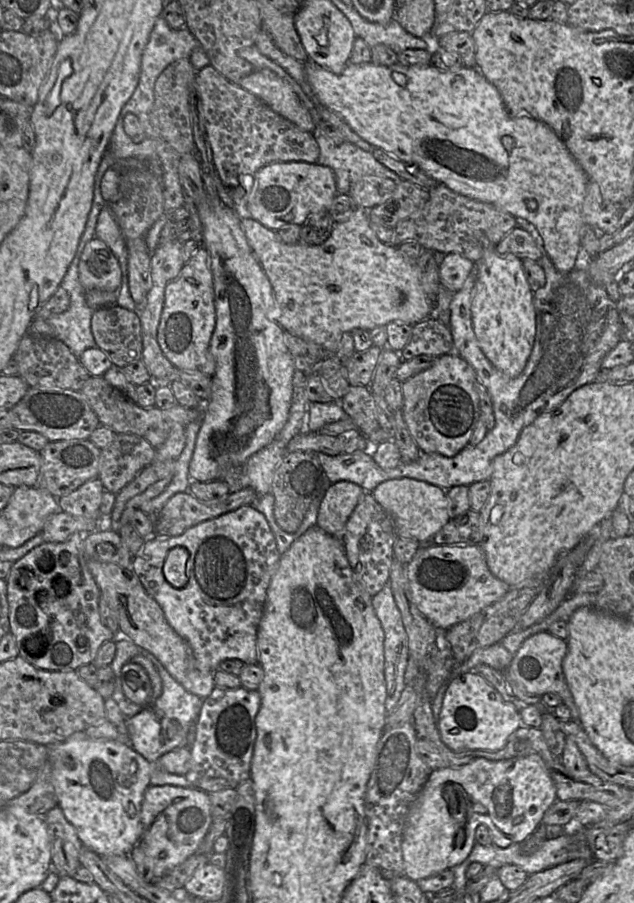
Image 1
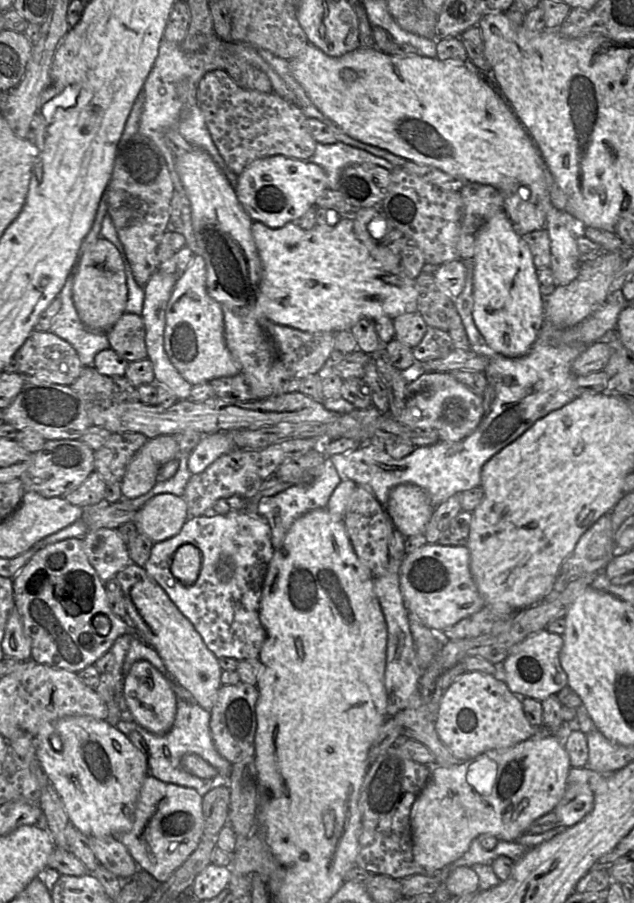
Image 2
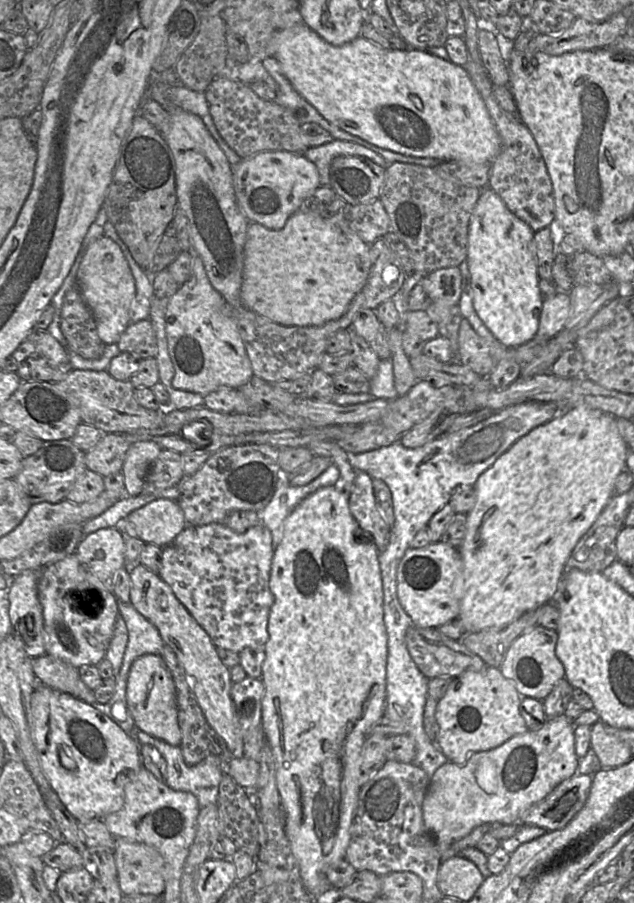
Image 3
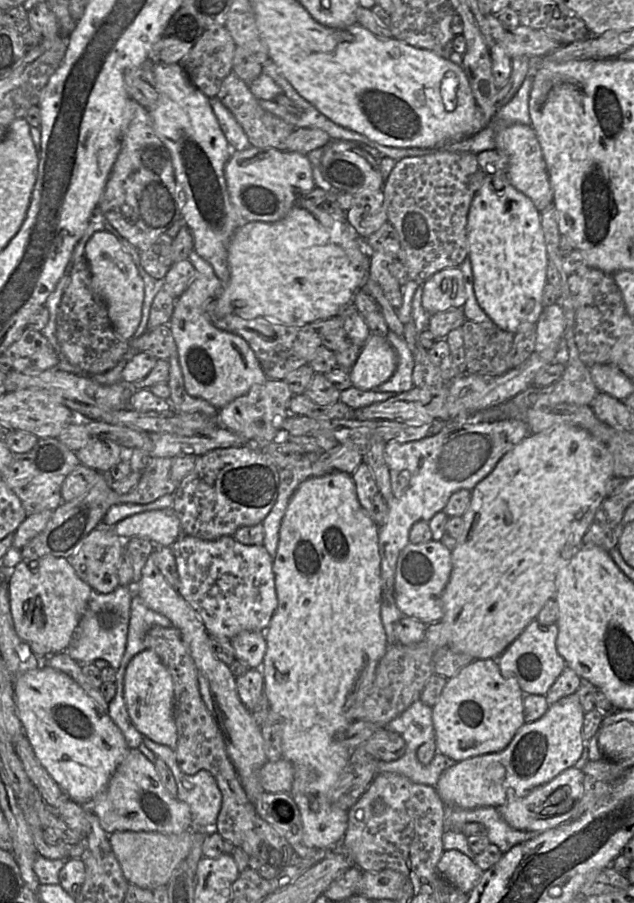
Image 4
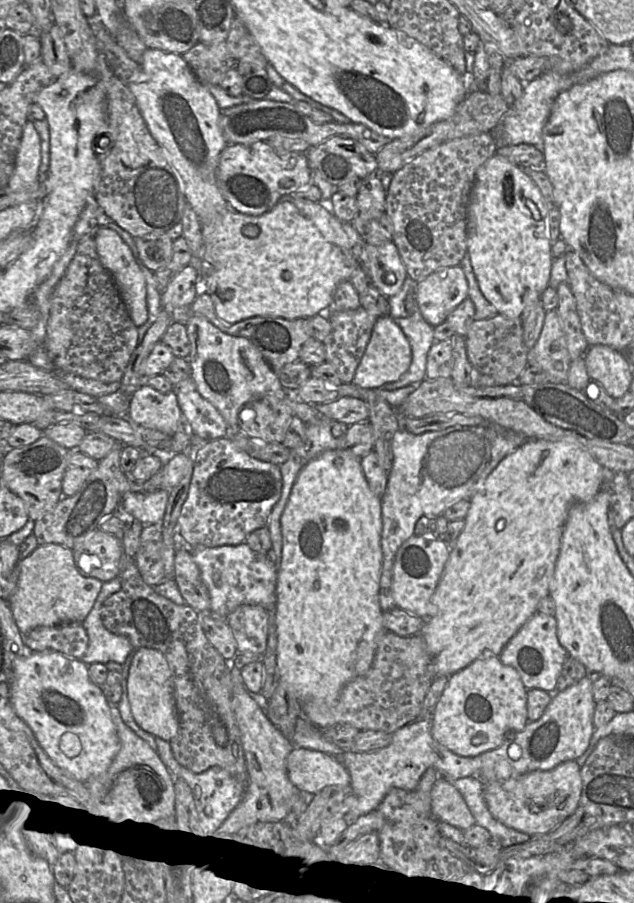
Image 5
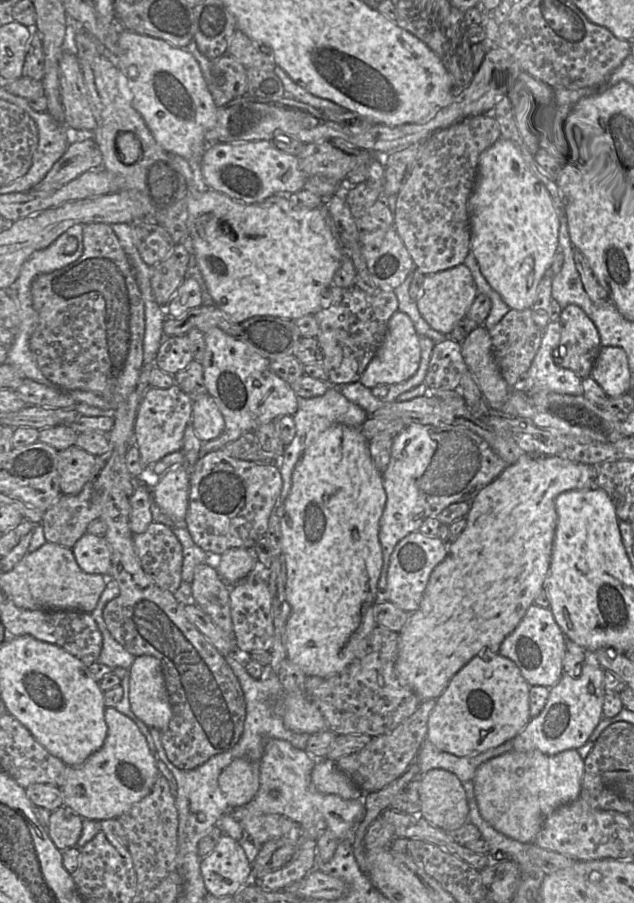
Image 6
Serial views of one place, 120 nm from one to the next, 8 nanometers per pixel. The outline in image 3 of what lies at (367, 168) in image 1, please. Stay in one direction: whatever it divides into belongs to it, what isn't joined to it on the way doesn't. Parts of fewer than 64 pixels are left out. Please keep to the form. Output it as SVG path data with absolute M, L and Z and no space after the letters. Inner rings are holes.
M336 139L321 146L309 147L304 155L316 165L321 186L331 186L330 166L338 156L359 156L367 158L384 168L388 166L388 162L378 153L357 143Z

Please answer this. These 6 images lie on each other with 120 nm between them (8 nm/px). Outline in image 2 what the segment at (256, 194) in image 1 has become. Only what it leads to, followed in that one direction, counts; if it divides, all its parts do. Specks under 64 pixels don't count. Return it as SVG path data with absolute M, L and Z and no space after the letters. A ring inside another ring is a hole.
M284 155L263 157L251 162L238 176L235 187L237 198L245 212L254 222L261 222L270 228L281 228L287 223L300 219L312 207L317 198L328 189L325 170L311 160L301 160Z

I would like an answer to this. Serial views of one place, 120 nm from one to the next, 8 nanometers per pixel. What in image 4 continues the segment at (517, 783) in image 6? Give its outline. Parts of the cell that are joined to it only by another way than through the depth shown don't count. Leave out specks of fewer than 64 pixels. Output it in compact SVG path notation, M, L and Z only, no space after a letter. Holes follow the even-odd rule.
M575 766L567 768L549 782L539 785L525 796L506 805L495 807L513 828L542 833L575 817L583 791L584 773Z

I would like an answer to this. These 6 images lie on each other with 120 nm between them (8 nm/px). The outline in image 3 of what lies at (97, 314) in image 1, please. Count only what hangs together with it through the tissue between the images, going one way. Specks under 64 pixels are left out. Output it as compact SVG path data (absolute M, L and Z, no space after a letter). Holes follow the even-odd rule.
M149 319L130 323L122 333L117 346L121 352L129 352L142 360L156 357L157 339Z

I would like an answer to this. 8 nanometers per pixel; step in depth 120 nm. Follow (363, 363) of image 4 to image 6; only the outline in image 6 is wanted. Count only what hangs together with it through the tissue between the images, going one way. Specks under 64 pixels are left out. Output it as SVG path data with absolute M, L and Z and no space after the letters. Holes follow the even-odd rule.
M397 310L390 318L385 337L374 357L361 375L360 383L372 389L379 384L392 385L403 382L413 376L421 361L421 347L411 318Z

